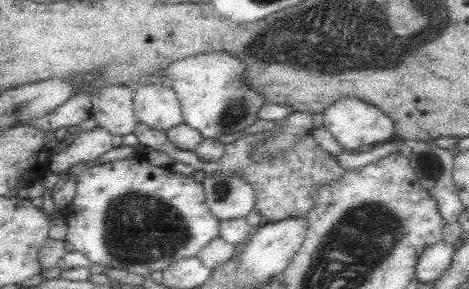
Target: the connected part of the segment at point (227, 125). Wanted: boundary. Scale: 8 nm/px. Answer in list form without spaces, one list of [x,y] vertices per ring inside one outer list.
[[[210,51],[174,61],[158,69],[153,77],[161,79],[178,94],[184,123],[200,131],[206,139],[219,140],[223,135],[254,125],[259,120],[258,111],[267,102],[264,92],[246,80],[246,73],[246,63],[240,57],[228,51]]]

